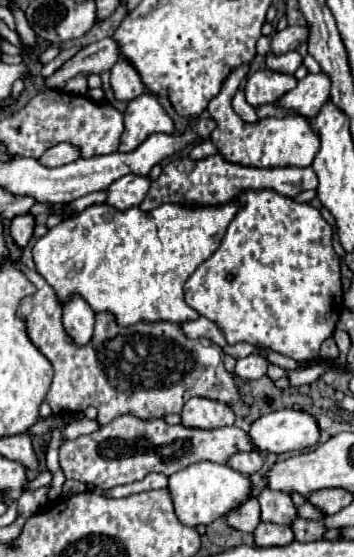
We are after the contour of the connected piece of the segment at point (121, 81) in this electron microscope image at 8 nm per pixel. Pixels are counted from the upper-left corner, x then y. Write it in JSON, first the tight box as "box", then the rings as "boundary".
{"box":[110,59,146,101],"boundary":[[[120,59],[112,69],[110,69],[110,85],[114,89],[116,99],[120,101],[132,101],[134,97],[142,95],[146,91],[138,71],[128,63],[128,59]]]}

